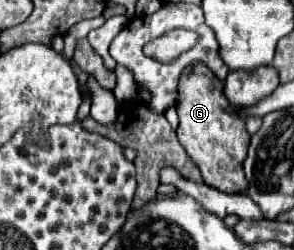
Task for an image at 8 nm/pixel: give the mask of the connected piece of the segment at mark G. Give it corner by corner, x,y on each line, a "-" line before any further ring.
195,66
189,76
181,76
177,114
177,138
191,160
199,166
203,182
219,192
245,194
247,180
243,174
243,160
247,158
249,134
245,128
245,118
241,118
225,98
223,82
205,66

